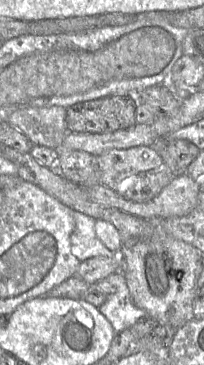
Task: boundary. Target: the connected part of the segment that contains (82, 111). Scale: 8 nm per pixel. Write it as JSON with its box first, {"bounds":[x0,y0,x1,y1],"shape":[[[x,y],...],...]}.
{"bounds":[67,95,136,134],"shape":[[[129,95],[109,96],[67,108],[68,132],[105,134],[130,128],[136,123],[136,100]]]}

